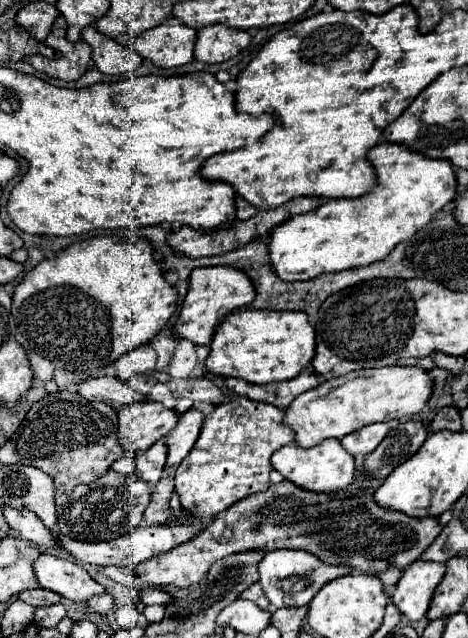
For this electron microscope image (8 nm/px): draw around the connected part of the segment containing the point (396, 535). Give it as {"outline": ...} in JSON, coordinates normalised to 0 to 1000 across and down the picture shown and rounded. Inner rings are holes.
{"outline":[[[603,754],[491,792],[466,804],[415,845],[295,882],[291,901],[325,920],[372,917],[389,923],[419,917],[466,876],[547,861],[645,861],[675,870],[692,882],[739,886],[756,898],[803,901],[833,889],[863,892],[893,876],[902,861],[936,842],[932,820],[936,817],[923,810],[893,813],[842,798],[821,798],[782,766],[675,773]]]}

